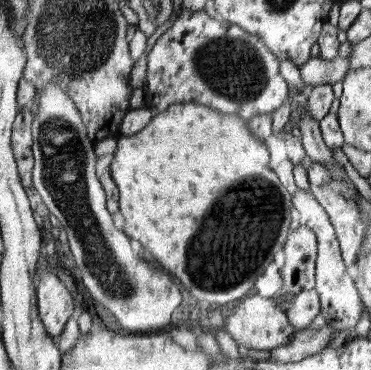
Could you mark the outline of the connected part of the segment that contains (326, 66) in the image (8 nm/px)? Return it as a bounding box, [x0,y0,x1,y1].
[299,57,351,88]

